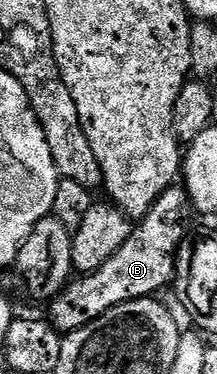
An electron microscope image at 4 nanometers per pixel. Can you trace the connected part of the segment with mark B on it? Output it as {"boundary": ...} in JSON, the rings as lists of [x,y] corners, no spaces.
{"boundary":[[[183,187],[168,189],[154,207],[150,207],[147,215],[133,224],[130,239],[126,239],[126,243],[122,243],[96,273],[77,276],[57,297],[47,302],[46,319],[62,335],[67,335],[94,323],[94,319],[122,303],[156,297],[159,289],[168,289],[176,275],[176,253],[190,232],[188,224],[192,217],[194,210],[188,190]]]}

